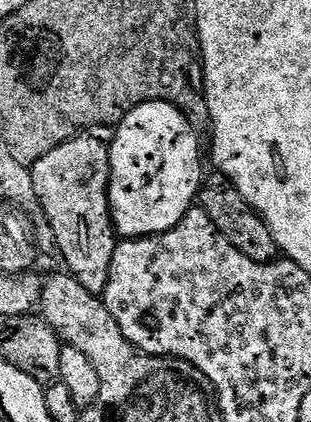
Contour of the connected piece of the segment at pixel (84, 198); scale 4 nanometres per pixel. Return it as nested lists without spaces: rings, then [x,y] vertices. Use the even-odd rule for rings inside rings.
[[[92,126],[90,130],[75,135],[68,142],[62,142],[53,152],[45,152],[41,160],[30,167],[33,188],[47,218],[49,228],[53,228],[57,254],[63,257],[66,273],[71,274],[81,288],[102,295],[109,284],[109,268],[113,264],[113,252],[117,245],[115,222],[111,219],[111,148],[112,127]]]

